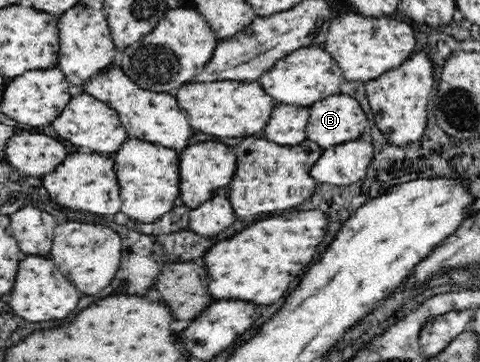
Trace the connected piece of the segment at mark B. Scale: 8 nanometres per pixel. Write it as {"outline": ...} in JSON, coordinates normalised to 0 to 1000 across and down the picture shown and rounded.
{"outline":[[[729,254],[725,262],[702,257],[656,279],[646,293],[646,323],[635,362],[640,381],[654,390],[656,398],[669,401],[671,412],[683,412],[713,392],[738,390],[754,378],[754,367],[767,351],[767,323],[754,304],[750,285],[735,268]]]}

